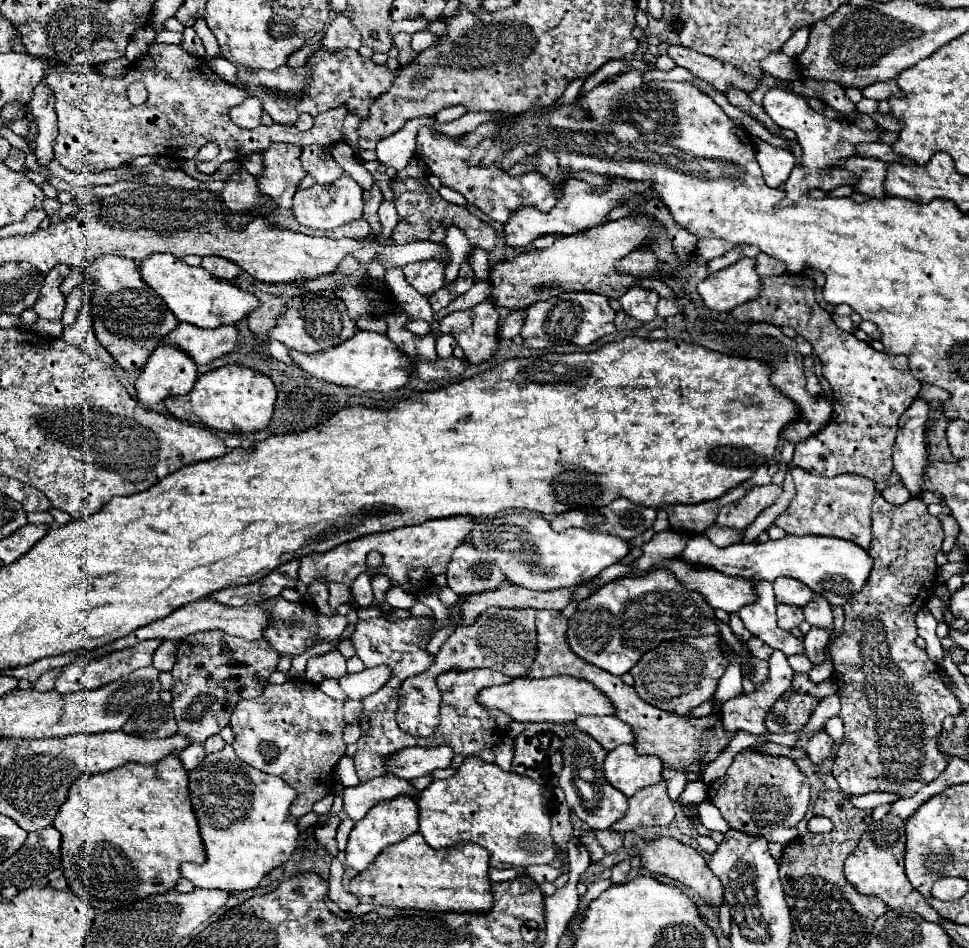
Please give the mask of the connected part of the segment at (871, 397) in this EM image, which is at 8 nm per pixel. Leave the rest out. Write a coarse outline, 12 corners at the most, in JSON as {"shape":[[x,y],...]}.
{"shape":[[764,276],[740,322],[792,326],[824,366],[832,420],[794,466],[892,474],[920,382],[906,356],[840,330],[804,276]]}

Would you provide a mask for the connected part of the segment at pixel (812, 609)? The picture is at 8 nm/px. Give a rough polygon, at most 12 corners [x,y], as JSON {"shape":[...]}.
{"shape":[[814,594],[804,618],[810,626],[832,630],[832,610],[826,598]]}

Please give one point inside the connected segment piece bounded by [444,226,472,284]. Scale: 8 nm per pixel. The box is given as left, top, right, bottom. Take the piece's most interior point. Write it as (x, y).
(456, 239)

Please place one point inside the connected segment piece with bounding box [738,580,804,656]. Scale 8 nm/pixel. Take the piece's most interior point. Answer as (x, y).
(760, 618)

